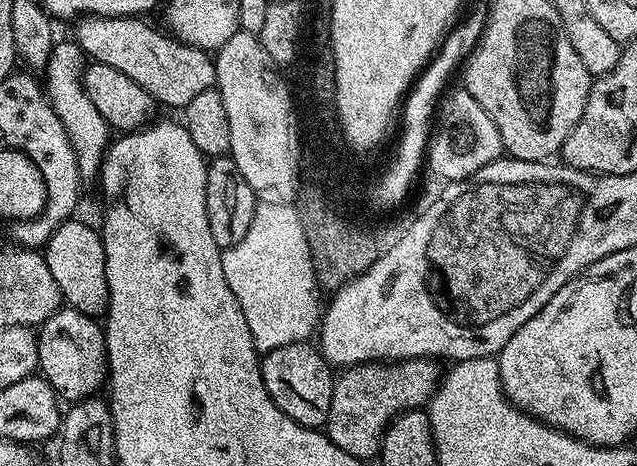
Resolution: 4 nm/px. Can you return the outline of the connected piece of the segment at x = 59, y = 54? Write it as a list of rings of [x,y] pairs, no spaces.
[[[74,40],[56,41],[45,71],[45,93],[75,149],[80,179],[87,180],[94,179],[98,175],[99,167],[103,165],[103,156],[109,145],[109,127],[105,116],[101,116],[101,112],[97,112],[97,107],[89,101],[89,96],[85,96],[82,80],[84,69],[83,49]]]

